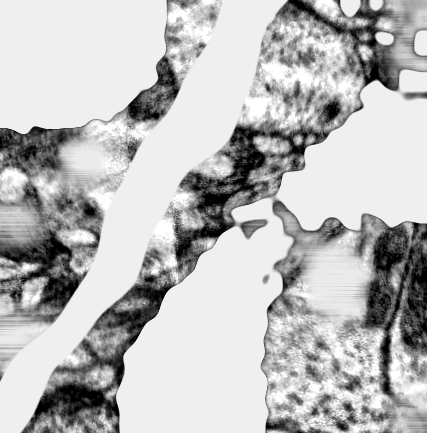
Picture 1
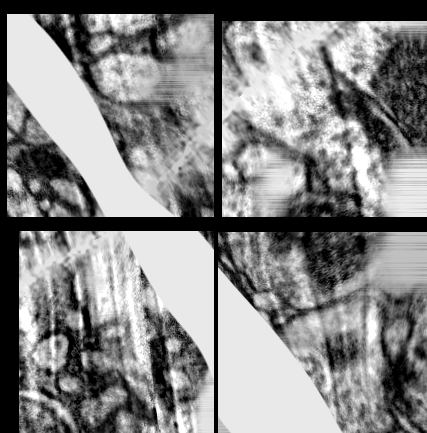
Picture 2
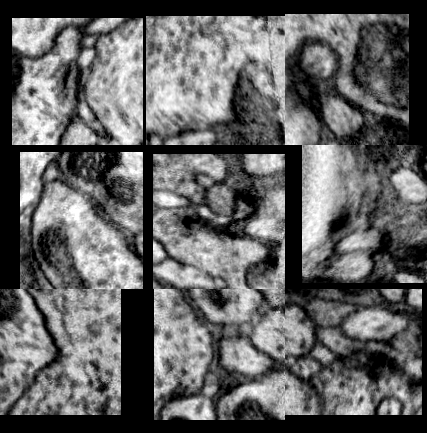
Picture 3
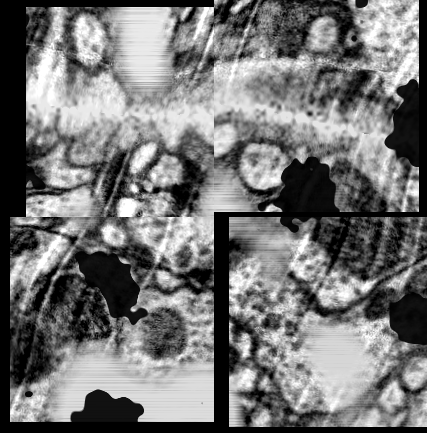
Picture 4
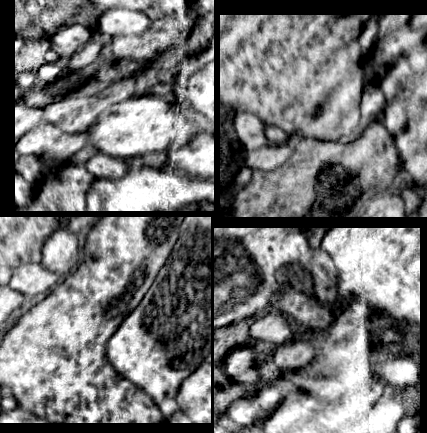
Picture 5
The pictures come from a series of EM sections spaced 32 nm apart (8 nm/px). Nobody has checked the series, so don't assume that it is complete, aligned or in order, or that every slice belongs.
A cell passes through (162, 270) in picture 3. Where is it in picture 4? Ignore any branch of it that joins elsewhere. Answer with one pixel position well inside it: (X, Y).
(392, 396)

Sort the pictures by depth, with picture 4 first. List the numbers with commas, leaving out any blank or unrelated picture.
4, 2, 5, 1, 3

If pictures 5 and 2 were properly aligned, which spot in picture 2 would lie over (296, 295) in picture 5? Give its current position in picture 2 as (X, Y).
(99, 417)

